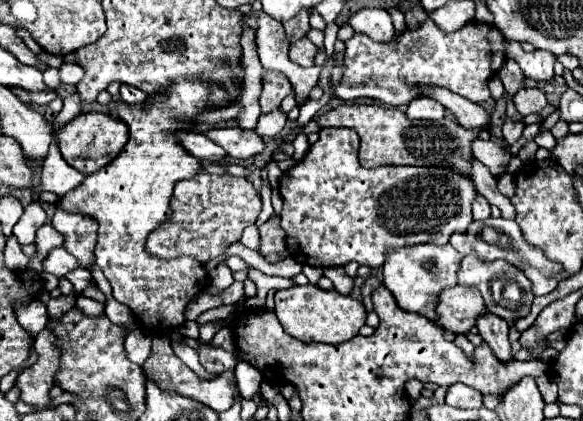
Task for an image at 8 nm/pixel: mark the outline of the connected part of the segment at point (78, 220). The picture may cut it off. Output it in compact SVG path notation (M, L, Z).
M57 208L51 224L65 238L63 248L77 258L81 268L91 270L95 264L93 248L97 240L97 224L87 220L87 216L73 216L61 208Z

